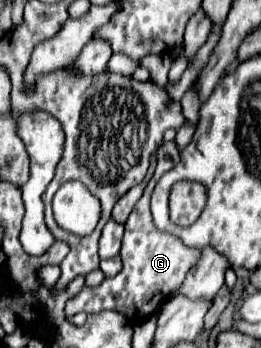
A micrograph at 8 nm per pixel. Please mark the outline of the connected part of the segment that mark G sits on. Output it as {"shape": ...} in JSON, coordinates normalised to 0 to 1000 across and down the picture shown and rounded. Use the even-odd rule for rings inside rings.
{"shape":[[[667,402],[628,408],[605,425],[598,494],[582,517],[567,523],[552,563],[529,575],[529,586],[513,592],[483,638],[483,667],[475,667],[467,718],[460,718],[475,770],[437,799],[406,799],[375,822],[314,822],[314,833],[253,868],[253,908],[284,908],[299,897],[345,902],[345,897],[391,897],[391,891],[452,891],[498,925],[582,908],[644,862],[659,833],[674,833],[705,810],[705,793],[720,787],[736,753],[759,753],[759,718],[728,718],[690,684],[605,661],[582,638],[575,557],[605,511],[628,500],[628,489],[651,489],[659,471],[682,471],[682,420]]]}

